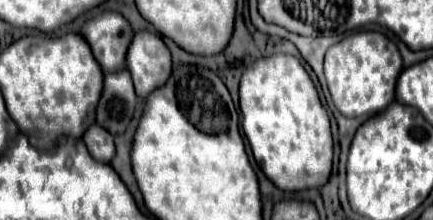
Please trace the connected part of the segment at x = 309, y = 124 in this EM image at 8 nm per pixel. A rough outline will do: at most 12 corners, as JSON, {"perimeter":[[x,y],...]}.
{"perimeter":[[298,57],[246,65],[240,111],[278,189],[318,189],[330,119]]}

